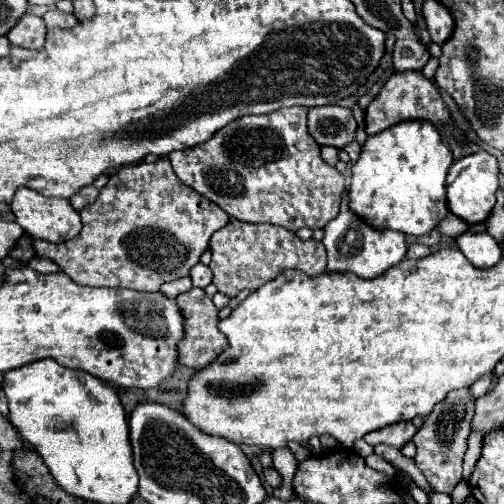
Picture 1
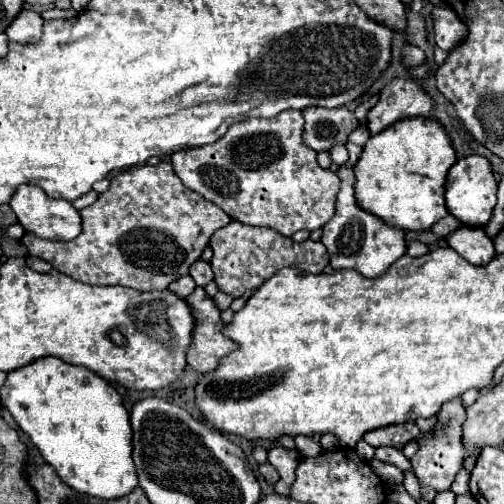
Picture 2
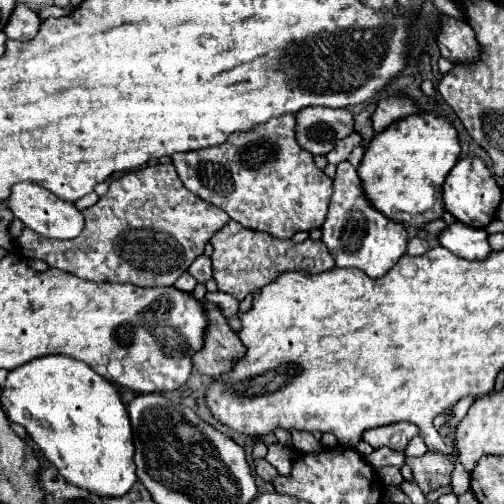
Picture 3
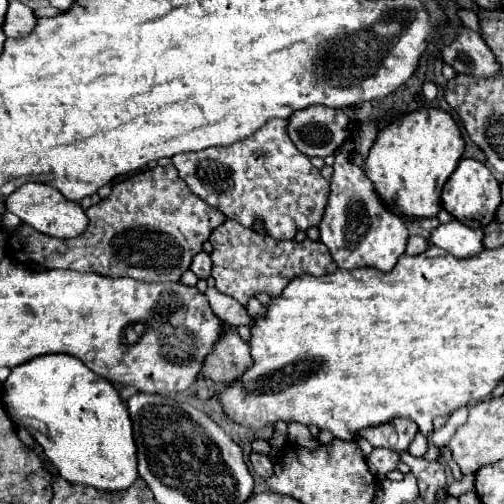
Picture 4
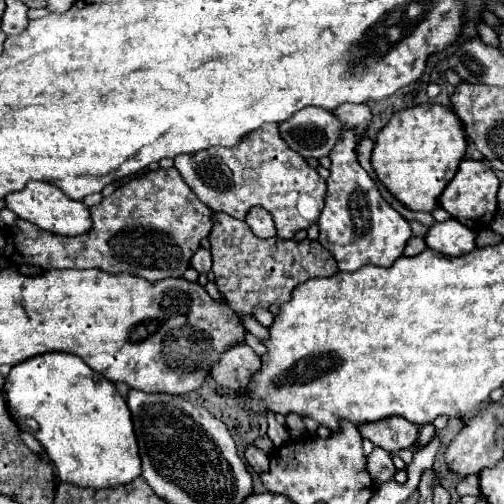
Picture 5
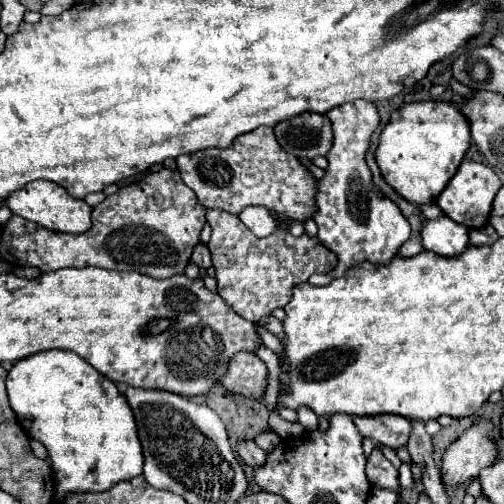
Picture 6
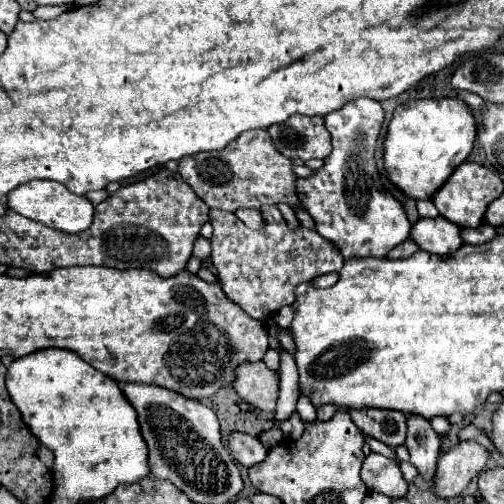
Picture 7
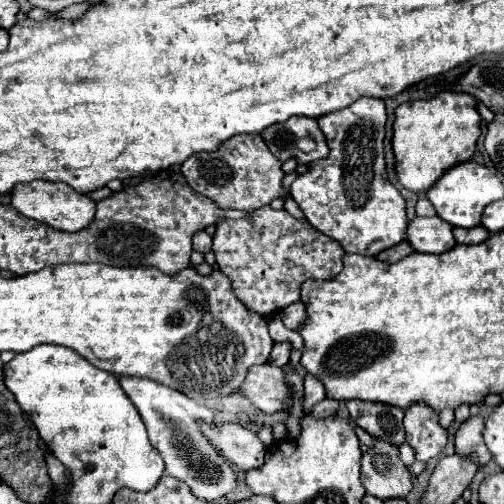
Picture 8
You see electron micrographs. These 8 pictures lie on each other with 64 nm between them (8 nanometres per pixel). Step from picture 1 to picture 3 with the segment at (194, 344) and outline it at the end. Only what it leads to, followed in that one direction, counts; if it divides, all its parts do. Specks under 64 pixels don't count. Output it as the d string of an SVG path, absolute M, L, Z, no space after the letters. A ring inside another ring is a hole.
M196 284L192 296L204 306L208 328L204 334L204 346L192 356L192 364L200 374L216 378L222 372L228 372L228 368L232 368L232 364L240 356L244 356L244 344L240 342L236 332L228 326L220 308L208 302L204 294L206 294L204 284Z

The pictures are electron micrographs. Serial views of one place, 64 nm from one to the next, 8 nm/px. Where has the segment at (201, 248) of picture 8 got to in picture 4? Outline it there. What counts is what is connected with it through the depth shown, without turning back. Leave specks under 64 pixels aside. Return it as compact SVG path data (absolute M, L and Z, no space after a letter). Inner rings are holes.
M206 252L196 254L194 260L192 260L192 266L190 266L190 270L192 270L198 278L204 278L204 280L210 276L210 268L212 268L212 260L210 260L210 256L208 256Z

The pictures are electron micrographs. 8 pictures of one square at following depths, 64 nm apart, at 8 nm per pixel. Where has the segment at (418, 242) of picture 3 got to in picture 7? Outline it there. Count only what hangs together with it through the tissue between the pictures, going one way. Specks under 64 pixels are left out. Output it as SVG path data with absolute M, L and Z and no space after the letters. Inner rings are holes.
M410 238L410 240L406 240L404 244L400 244L400 246L396 246L390 254L388 254L388 258L390 260L396 260L396 258L408 258L408 256L412 256L414 252L418 252L420 248L418 248L418 244Z

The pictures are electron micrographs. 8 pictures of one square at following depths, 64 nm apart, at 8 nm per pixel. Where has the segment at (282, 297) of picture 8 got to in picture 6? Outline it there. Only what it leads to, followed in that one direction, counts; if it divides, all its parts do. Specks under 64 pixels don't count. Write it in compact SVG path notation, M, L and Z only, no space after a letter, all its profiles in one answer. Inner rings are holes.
M208 210L206 218L212 226L208 248L216 270L218 294L238 316L250 322L258 322L272 310L284 308L292 300L292 288L308 282L312 274L328 274L336 268L336 254L308 234L296 238L278 228L268 238L256 238L238 216L224 210Z

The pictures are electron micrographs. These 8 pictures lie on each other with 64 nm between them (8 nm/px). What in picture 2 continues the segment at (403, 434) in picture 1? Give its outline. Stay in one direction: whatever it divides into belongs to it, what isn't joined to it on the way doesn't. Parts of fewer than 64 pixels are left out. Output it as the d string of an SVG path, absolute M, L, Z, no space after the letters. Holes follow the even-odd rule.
M404 422L404 424L392 424L392 426L378 428L376 432L368 432L364 440L374 448L378 446L404 448L404 444L410 440L416 440L416 436L420 436L418 426L414 422Z

